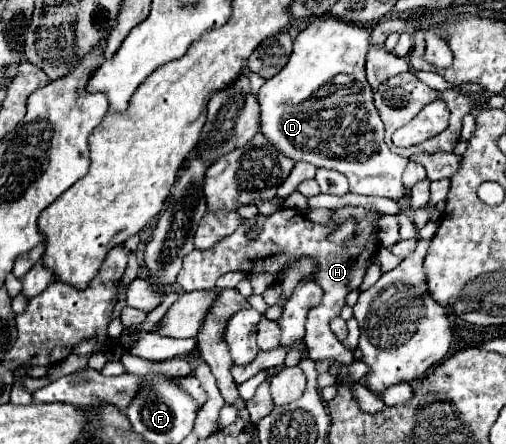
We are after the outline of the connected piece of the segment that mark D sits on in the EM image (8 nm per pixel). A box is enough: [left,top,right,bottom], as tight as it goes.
[257,17,409,201]

